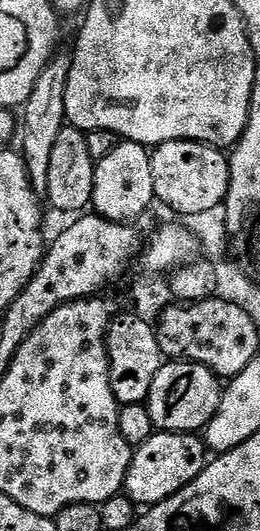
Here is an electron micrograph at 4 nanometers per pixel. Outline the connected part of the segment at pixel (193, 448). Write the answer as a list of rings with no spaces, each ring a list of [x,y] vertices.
[[[155,431],[148,442],[134,449],[134,457],[126,475],[125,495],[139,506],[159,504],[191,484],[205,470],[207,463],[208,449],[201,435],[192,432]]]

